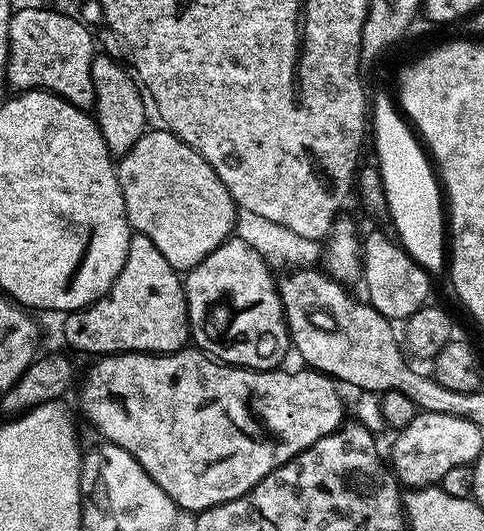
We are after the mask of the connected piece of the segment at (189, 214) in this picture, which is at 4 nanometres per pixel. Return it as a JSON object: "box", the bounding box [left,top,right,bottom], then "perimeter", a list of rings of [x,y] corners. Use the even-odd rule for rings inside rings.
{"box":[116,130,238,273],"perimeter":[[[145,130],[144,136],[119,160],[116,176],[122,189],[129,227],[135,234],[150,237],[150,241],[154,241],[155,247],[158,248],[158,253],[162,253],[162,257],[170,261],[174,270],[187,273],[235,232],[232,230],[236,227],[238,208],[226,185],[222,185],[218,173],[210,169],[202,153],[186,145],[186,141],[182,141],[173,131],[159,130]]]}

